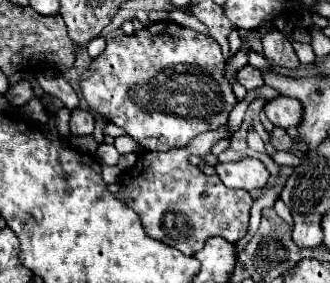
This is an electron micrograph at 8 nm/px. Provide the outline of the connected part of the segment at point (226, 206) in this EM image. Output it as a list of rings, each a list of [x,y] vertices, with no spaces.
[[[228,123],[220,125],[218,135],[201,133],[193,139],[186,149],[172,149],[166,153],[142,151],[136,159],[136,165],[126,169],[120,177],[118,197],[132,207],[152,239],[158,239],[170,247],[176,247],[184,255],[194,255],[204,247],[208,237],[224,237],[230,243],[236,243],[248,233],[248,219],[252,199],[242,189],[228,189],[218,175],[204,175],[200,167],[188,163],[191,155],[203,156],[224,137],[230,137],[232,131]]]

